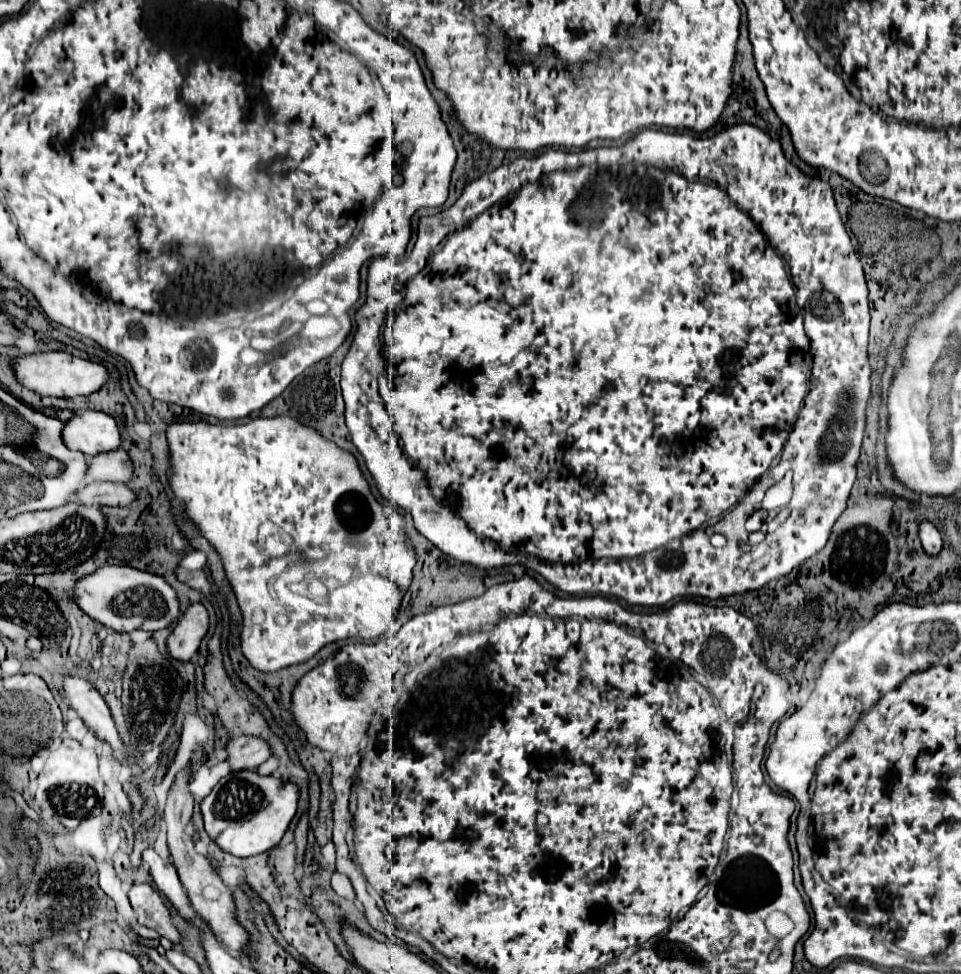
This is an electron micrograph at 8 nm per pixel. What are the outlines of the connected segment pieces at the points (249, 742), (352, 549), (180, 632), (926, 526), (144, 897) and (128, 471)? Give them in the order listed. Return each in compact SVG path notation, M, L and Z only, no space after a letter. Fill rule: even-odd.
M251 736L231 738L225 750L227 750L227 762L231 766L231 772L253 770L271 756L267 742L261 742L259 738L251 738Z
M273 416L273 418L255 418L247 424L205 424L205 422L171 422L167 426L167 444L169 444L169 484L173 490L173 496L183 504L183 516L199 530L201 536L209 540L209 544L217 550L227 580L231 582L231 588L237 596L237 604L243 614L243 630L241 630L241 652L249 660L249 664L259 672L277 672L281 668L301 664L309 658L313 658L325 644L345 640L345 638L363 638L363 640L375 640L379 638L393 622L393 616L401 608L401 600L405 592L409 590L411 578L413 578L413 566L415 566L415 550L411 546L411 540L405 534L405 518L395 512L395 522L385 516L383 506L373 498L367 480L363 478L357 460L351 452L339 448L335 442L323 438L317 430L311 426L301 424L293 416ZM263 522L273 522L275 526L283 528L295 538L295 546L309 546L303 550L303 554L291 554L273 558L269 562L255 562L253 560L253 546L257 542L257 530Z
M191 604L179 618L177 626L167 638L167 652L171 658L189 662L197 652L201 638L209 626L209 616L203 604Z
M923 520L919 524L919 538L921 538L921 544L929 556L939 556L939 552L943 548L943 540L941 540L939 530L931 522Z
M135 884L129 890L129 900L141 926L153 928L163 938L179 944L181 934L171 922L171 914L165 906L165 900L149 884Z
M121 448L111 452L101 452L91 456L87 466L87 476L93 480L107 480L107 482L127 482L131 480L133 464Z

